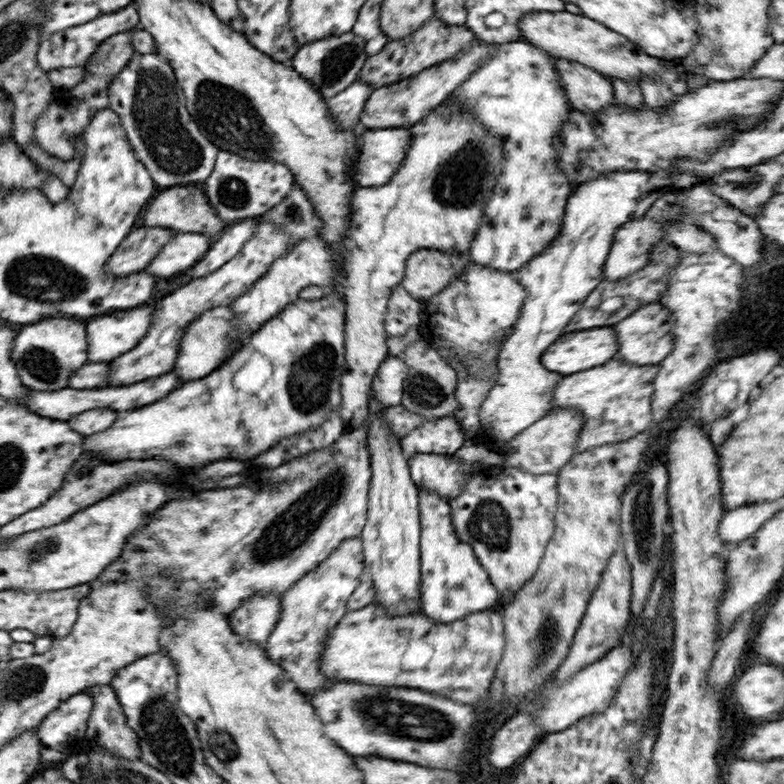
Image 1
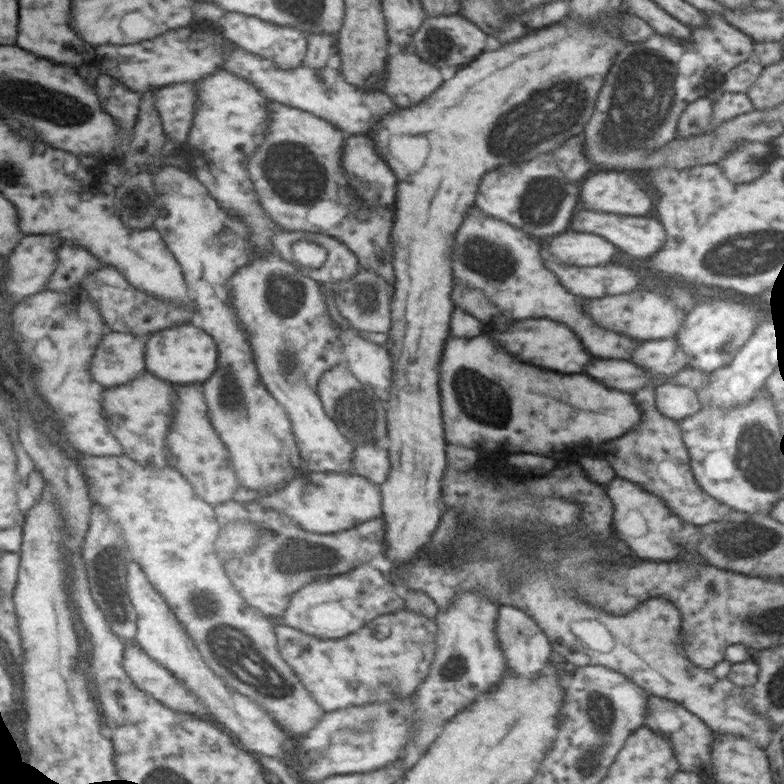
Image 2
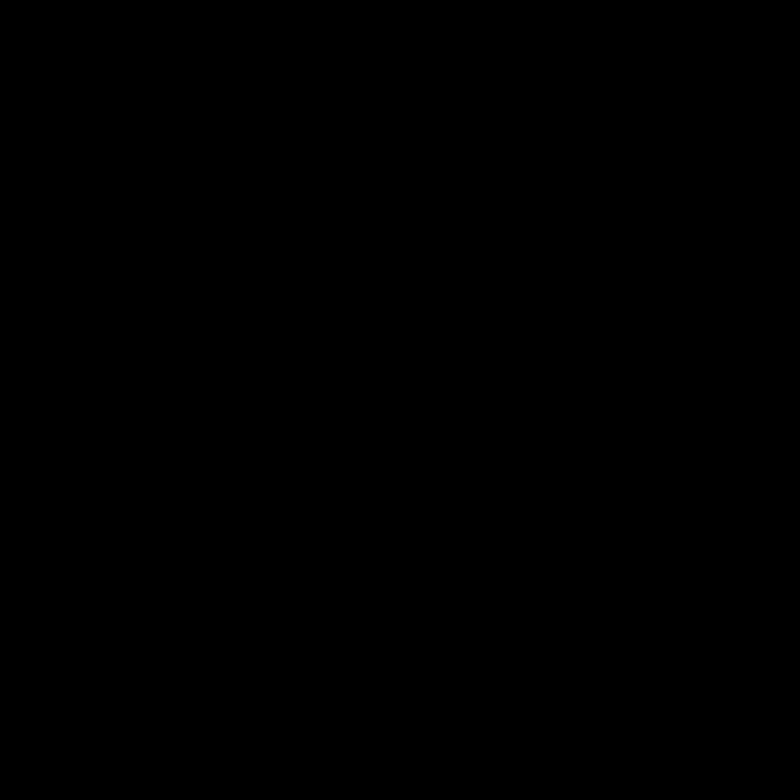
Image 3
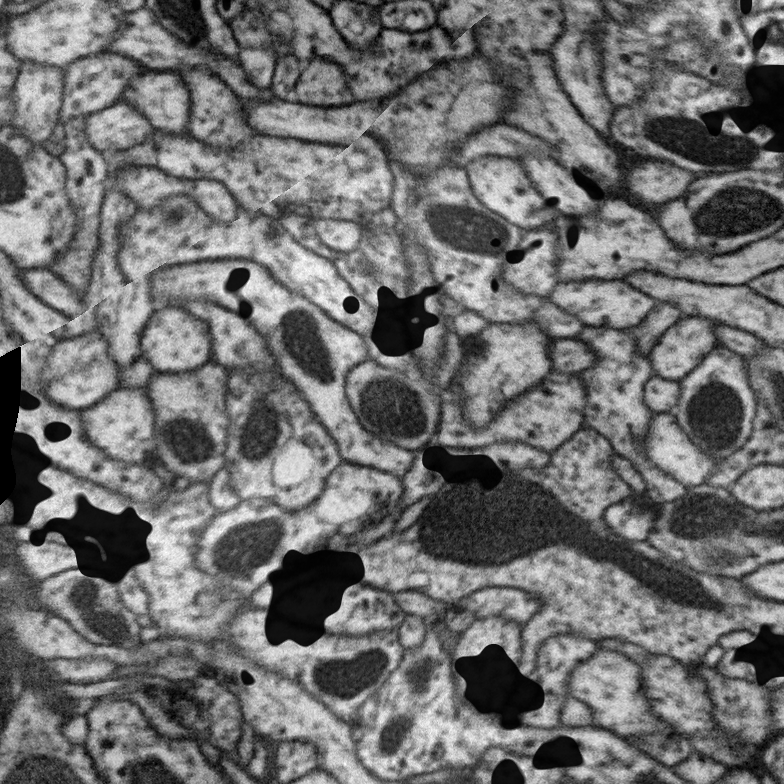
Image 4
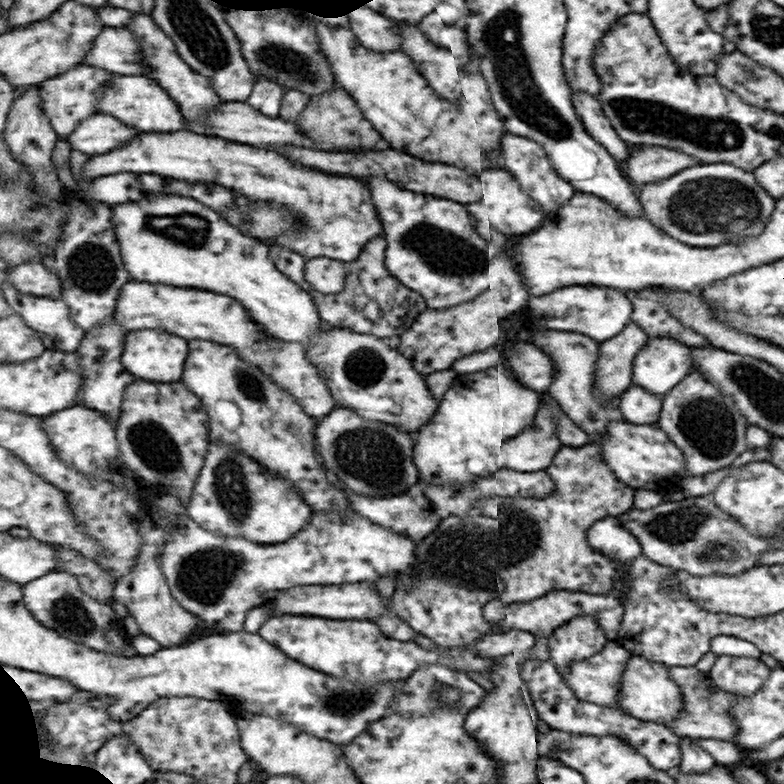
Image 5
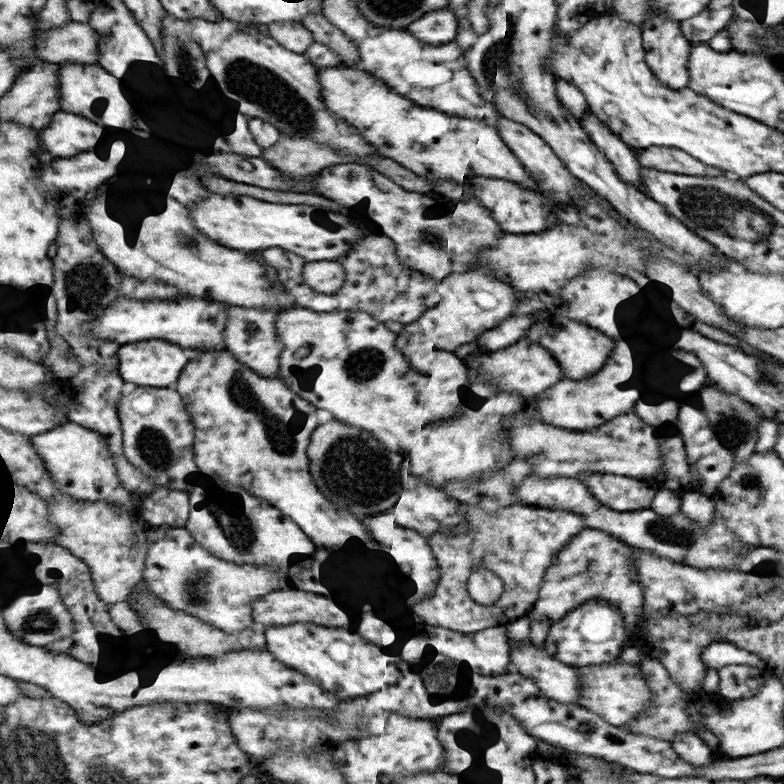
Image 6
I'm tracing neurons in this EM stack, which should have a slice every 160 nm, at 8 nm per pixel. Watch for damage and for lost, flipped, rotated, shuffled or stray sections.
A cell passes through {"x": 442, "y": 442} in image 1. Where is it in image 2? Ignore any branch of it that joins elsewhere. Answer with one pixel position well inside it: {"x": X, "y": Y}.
{"x": 370, "y": 461}

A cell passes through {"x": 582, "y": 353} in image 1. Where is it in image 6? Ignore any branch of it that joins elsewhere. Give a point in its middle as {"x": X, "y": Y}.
{"x": 153, "y": 363}

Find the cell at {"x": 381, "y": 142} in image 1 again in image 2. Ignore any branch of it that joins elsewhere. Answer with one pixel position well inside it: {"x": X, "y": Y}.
{"x": 370, "y": 172}

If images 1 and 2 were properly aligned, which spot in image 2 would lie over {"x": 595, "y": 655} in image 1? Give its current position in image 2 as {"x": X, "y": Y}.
{"x": 181, "y": 660}

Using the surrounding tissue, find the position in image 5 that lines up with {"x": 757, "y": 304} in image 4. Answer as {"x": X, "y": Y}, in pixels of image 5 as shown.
{"x": 742, "y": 310}

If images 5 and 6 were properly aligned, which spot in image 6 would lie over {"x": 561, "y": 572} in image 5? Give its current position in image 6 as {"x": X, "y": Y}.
{"x": 563, "y": 576}

